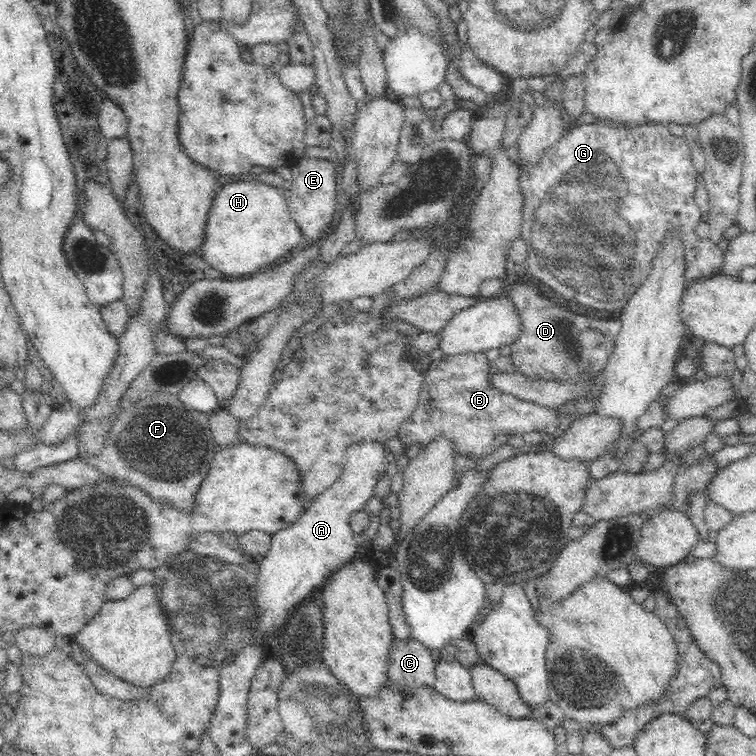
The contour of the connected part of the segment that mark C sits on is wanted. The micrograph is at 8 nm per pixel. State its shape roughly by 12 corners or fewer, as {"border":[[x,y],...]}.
{"border":[[393,638],[388,678],[434,686],[436,662],[418,640]]}

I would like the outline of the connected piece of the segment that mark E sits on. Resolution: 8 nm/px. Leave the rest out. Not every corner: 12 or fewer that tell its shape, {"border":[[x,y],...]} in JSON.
{"border":[[300,158],[288,184],[306,242],[321,239],[336,208],[335,164]]}

